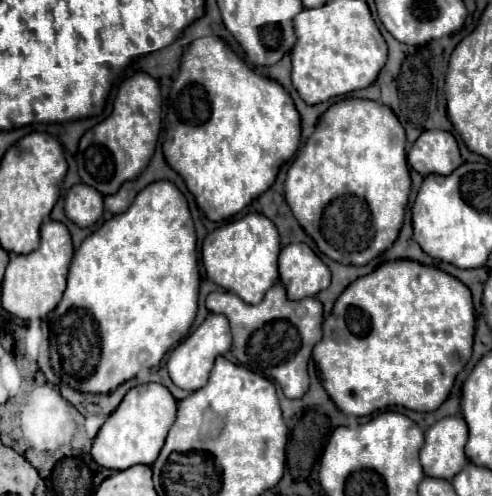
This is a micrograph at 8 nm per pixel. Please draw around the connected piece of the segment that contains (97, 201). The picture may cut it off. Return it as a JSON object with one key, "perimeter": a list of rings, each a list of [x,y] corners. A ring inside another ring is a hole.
{"perimeter":[[[76,184],[66,194],[64,212],[76,226],[88,228],[96,224],[104,212],[102,194],[98,190],[92,190],[92,186]]]}

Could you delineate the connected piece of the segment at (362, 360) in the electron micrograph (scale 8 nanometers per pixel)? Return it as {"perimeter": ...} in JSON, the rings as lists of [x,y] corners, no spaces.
{"perimeter":[[[414,260],[384,262],[340,294],[332,314],[324,320],[324,338],[314,346],[312,358],[324,390],[348,416],[370,416],[392,406],[432,412],[448,398],[458,372],[472,356],[474,324],[470,290],[458,278]]]}

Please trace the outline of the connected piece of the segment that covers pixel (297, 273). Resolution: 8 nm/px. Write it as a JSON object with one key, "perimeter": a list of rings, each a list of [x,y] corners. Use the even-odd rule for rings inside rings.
{"perimeter":[[[304,242],[282,248],[278,268],[280,282],[286,288],[288,298],[316,296],[320,290],[330,286],[328,266]]]}

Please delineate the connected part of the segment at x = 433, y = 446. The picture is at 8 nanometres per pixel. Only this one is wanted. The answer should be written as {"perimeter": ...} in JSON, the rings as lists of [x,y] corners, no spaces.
{"perimeter":[[[442,418],[426,432],[426,442],[420,450],[420,464],[430,478],[452,480],[468,462],[464,446],[468,440],[468,426],[464,418]]]}

